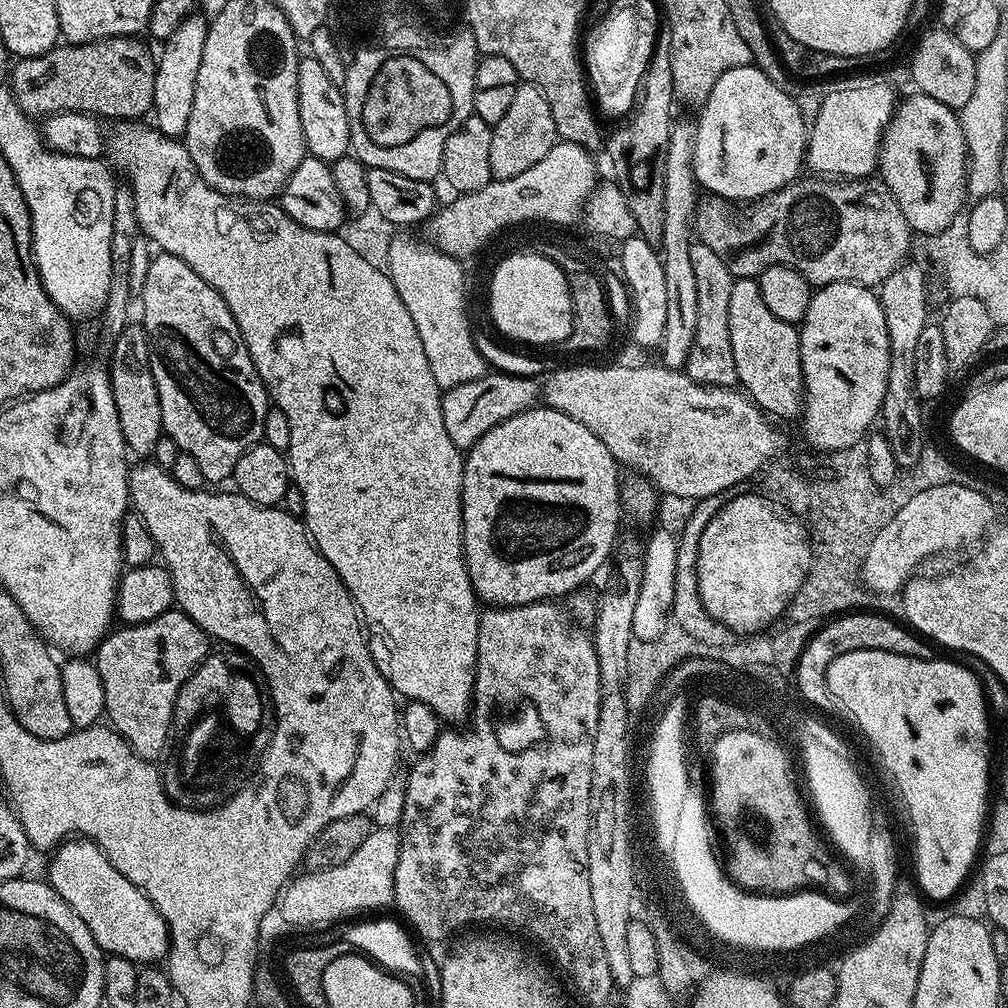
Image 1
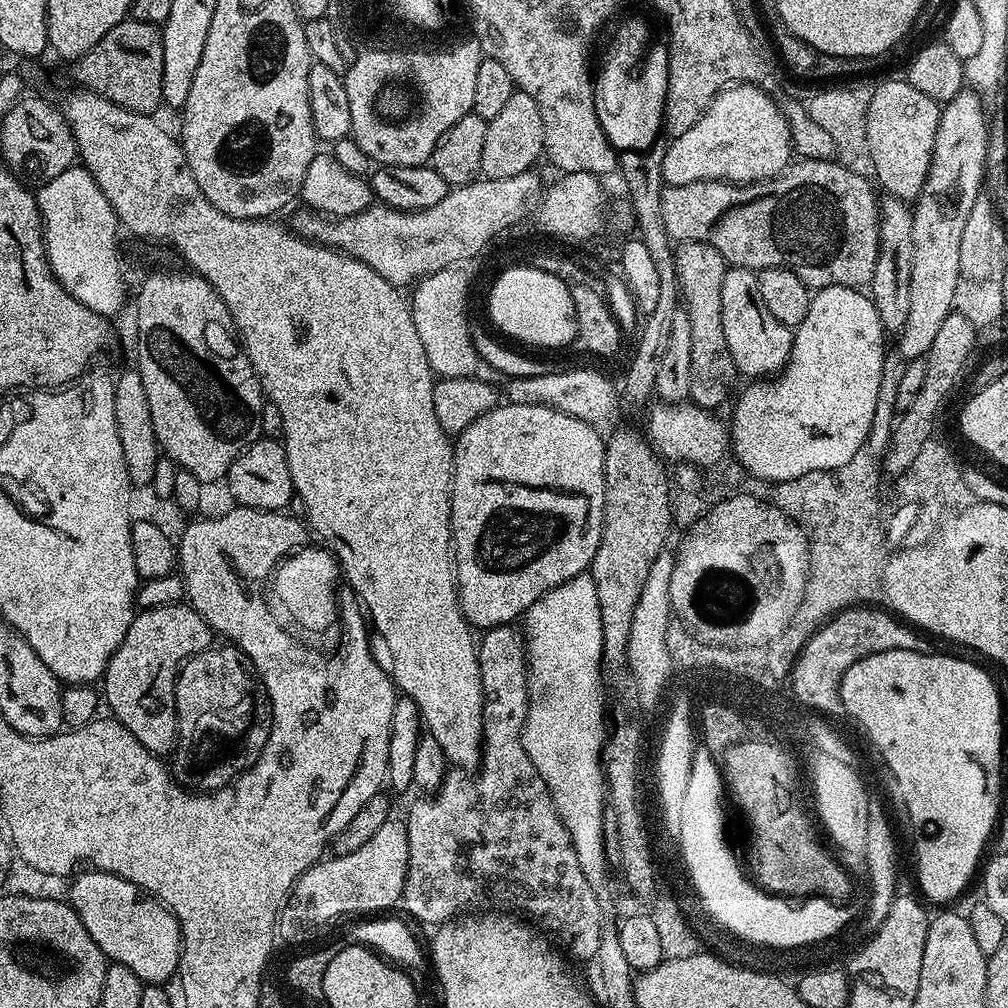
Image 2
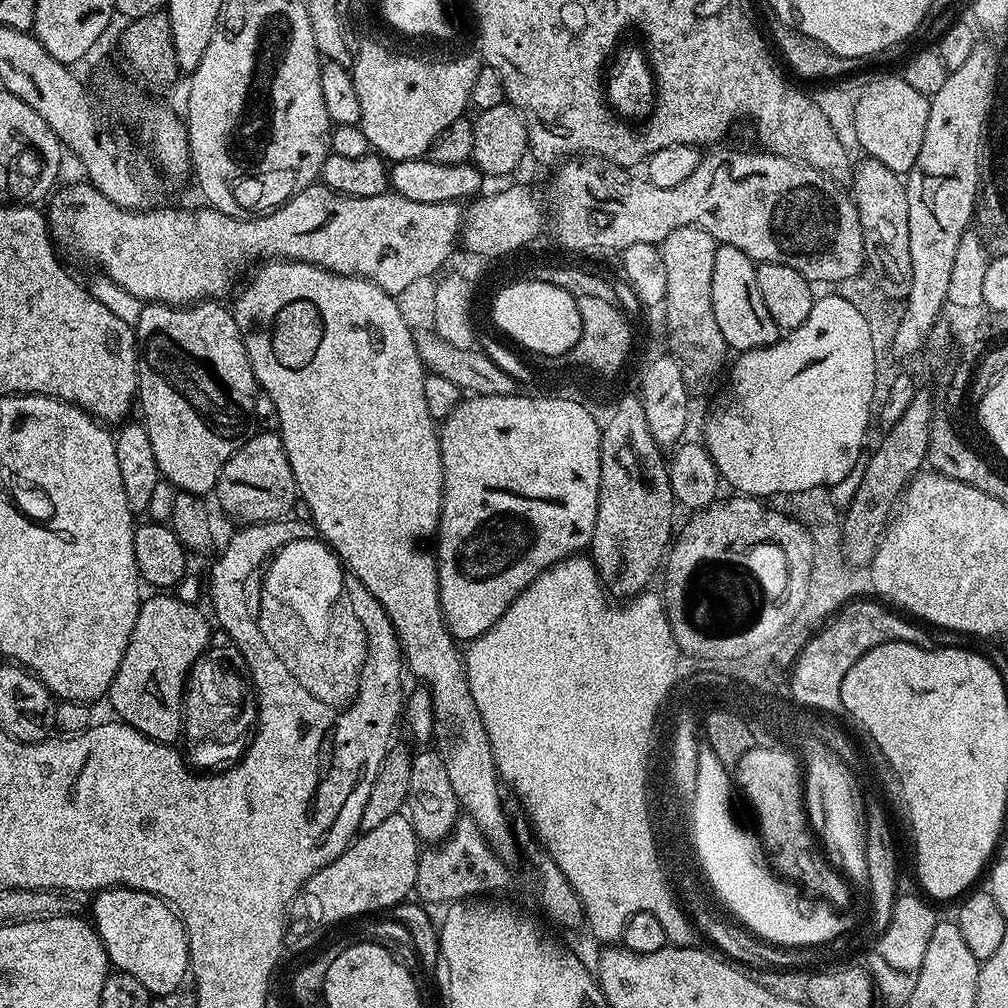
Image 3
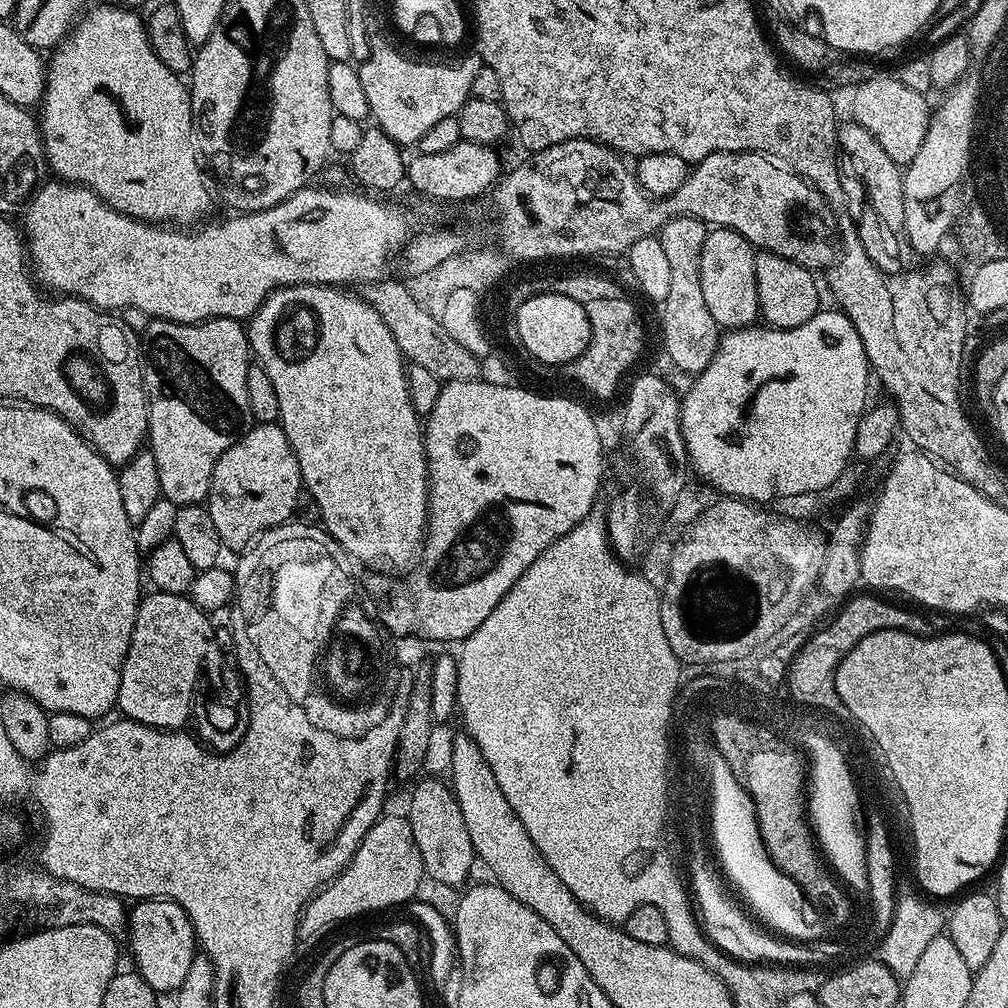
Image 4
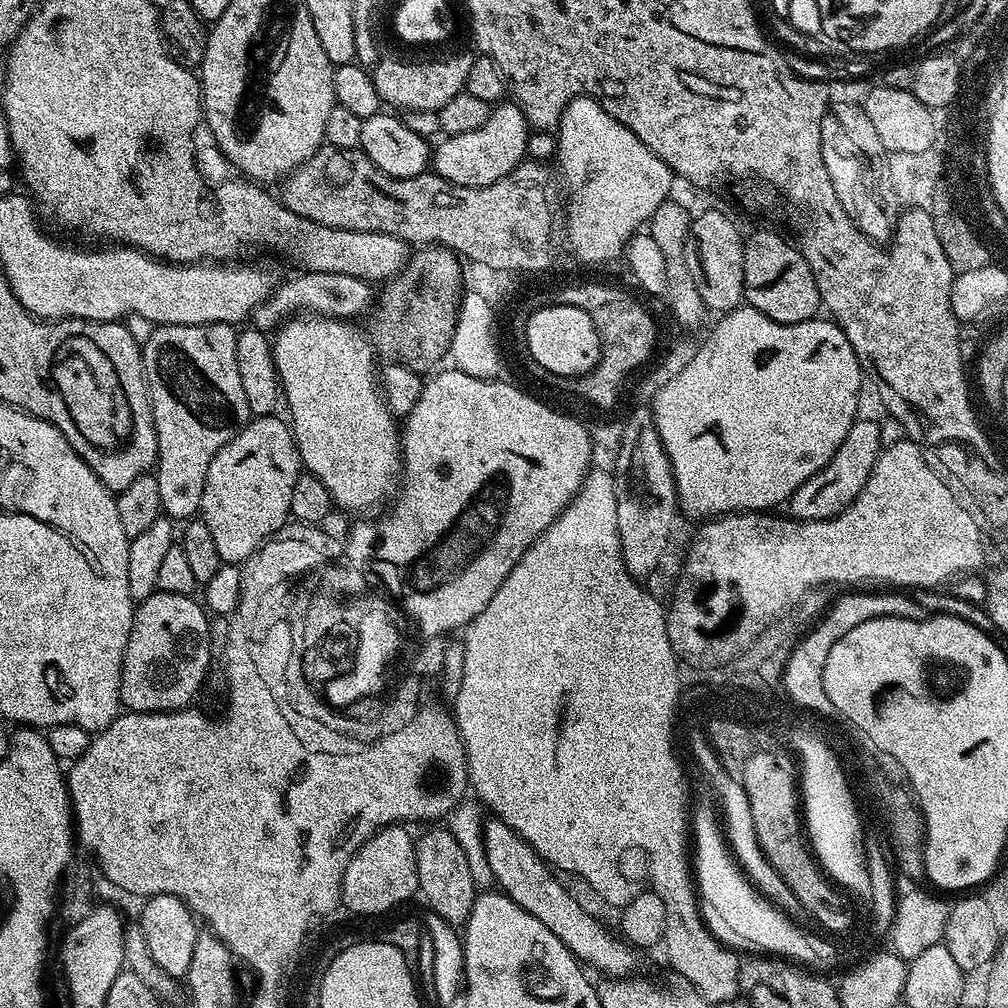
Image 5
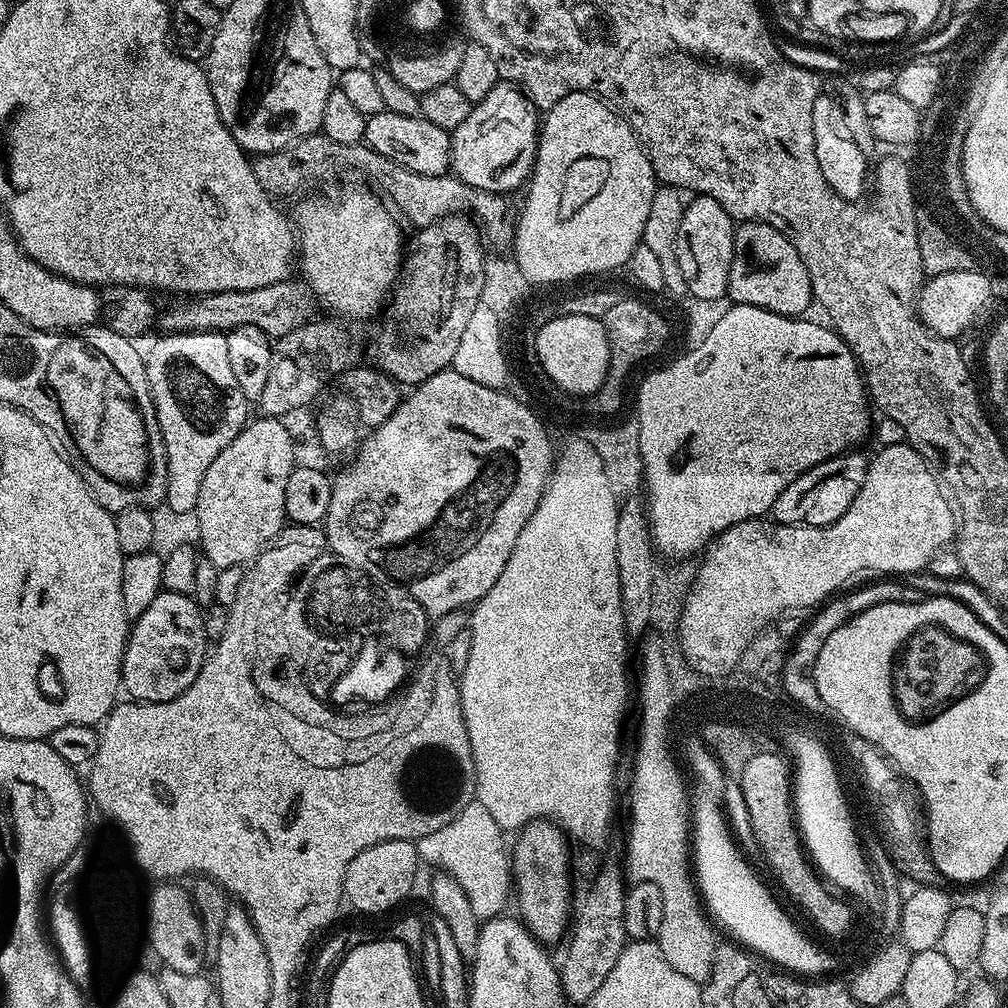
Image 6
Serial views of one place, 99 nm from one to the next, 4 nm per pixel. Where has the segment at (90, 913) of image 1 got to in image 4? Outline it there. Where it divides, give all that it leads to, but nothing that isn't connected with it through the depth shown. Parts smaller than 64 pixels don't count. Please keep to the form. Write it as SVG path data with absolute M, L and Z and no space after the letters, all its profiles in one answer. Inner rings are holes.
M142 900L131 905L126 916L127 924L128 944L132 947L135 971L156 993L175 993L190 971L190 962L198 955L196 931L184 913L184 908L172 900Z

